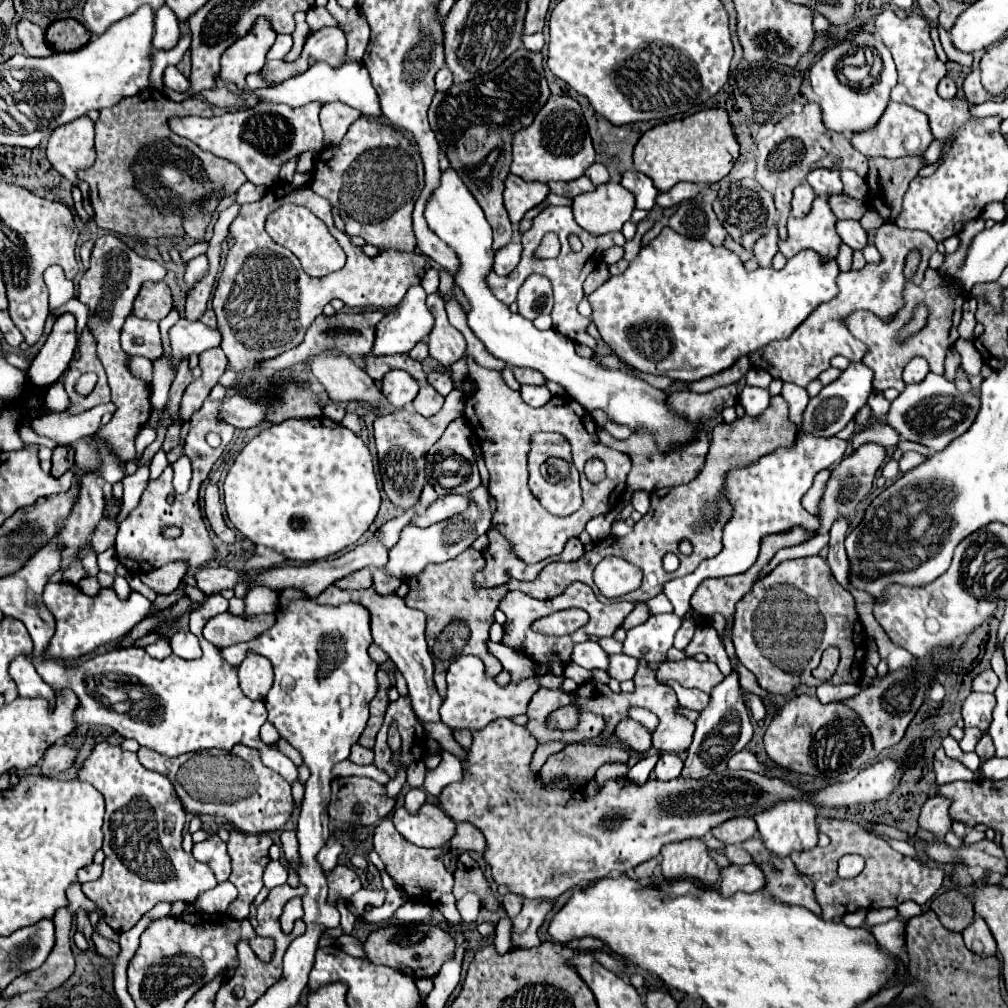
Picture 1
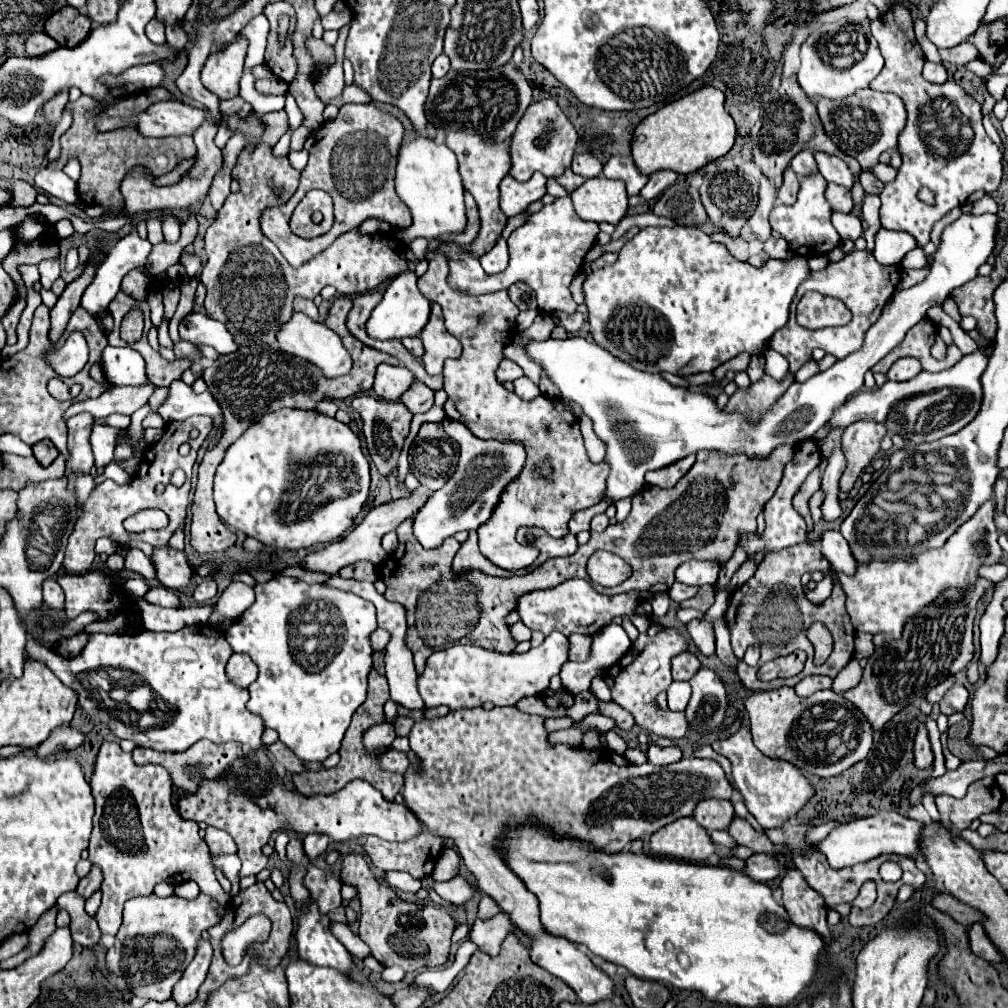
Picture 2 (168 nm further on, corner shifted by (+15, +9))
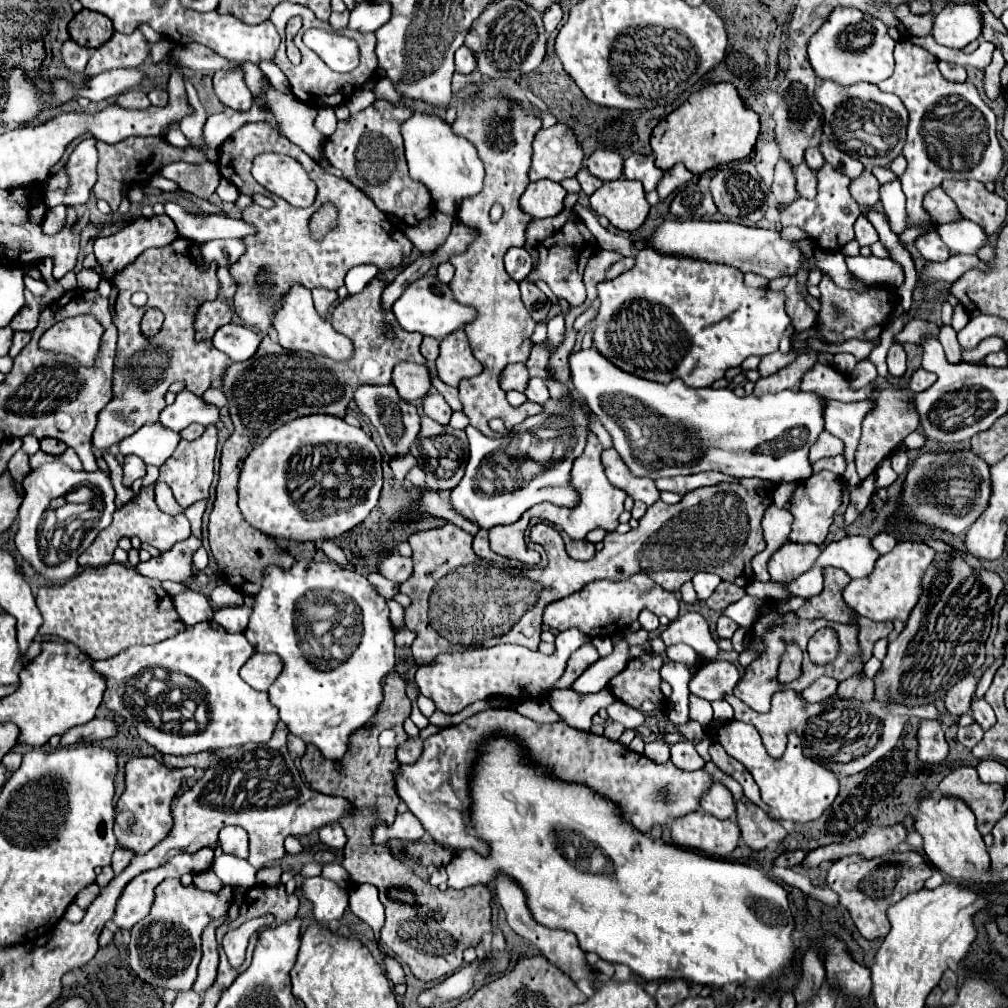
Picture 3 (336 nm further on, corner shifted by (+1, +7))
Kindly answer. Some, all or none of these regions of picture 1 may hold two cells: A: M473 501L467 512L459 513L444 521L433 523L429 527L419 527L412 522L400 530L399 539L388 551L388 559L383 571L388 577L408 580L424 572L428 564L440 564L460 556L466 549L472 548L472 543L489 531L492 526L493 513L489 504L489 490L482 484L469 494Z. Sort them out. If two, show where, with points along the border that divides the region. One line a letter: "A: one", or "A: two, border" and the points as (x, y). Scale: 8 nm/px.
A: one

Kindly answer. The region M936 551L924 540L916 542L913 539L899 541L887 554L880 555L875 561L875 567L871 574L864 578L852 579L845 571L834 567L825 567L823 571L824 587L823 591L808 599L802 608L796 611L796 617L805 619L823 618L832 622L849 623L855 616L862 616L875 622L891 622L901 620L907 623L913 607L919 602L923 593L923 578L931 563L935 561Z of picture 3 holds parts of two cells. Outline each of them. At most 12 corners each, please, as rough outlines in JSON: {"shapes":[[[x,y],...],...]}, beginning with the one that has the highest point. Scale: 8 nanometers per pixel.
{"shapes":[[[899,541],[843,590],[855,616],[907,623],[936,551]],[[825,567],[823,591],[809,598],[796,617],[849,623],[855,613],[843,590],[852,578]]]}

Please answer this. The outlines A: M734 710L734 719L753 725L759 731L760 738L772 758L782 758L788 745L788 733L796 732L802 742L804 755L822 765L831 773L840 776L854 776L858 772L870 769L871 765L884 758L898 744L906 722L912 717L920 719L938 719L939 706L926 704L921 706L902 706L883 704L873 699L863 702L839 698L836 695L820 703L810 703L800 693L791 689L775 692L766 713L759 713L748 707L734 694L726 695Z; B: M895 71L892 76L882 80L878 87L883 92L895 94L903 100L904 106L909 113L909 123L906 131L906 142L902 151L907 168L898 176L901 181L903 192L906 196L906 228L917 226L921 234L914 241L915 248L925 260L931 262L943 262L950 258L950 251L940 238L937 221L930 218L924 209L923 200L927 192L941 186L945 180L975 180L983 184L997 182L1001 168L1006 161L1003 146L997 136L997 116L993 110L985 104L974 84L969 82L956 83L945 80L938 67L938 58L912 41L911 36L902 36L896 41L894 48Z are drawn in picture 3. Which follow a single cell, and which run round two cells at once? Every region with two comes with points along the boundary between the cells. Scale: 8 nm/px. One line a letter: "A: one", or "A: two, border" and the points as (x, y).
A: one
B: one

